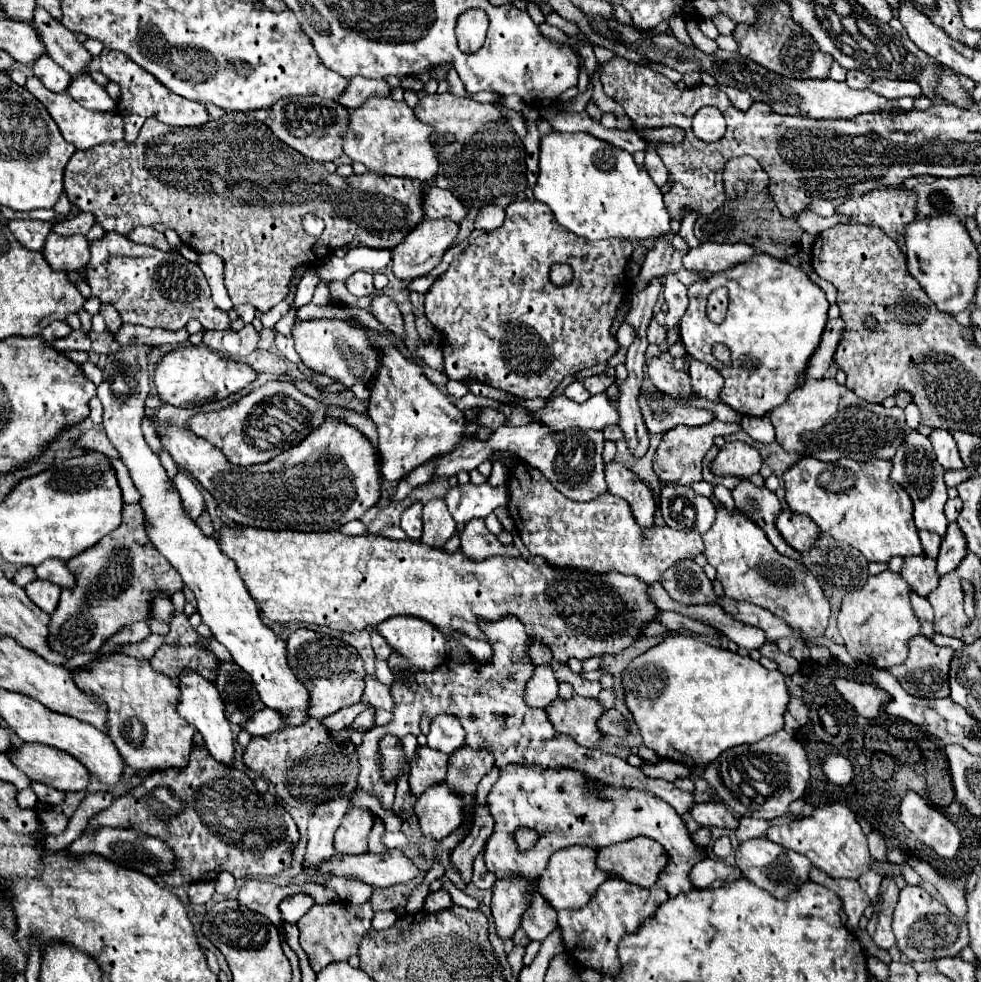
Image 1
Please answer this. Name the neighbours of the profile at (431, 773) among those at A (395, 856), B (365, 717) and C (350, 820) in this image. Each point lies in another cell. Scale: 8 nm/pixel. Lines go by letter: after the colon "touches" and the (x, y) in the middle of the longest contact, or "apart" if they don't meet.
A: apart
B: apart
C: apart

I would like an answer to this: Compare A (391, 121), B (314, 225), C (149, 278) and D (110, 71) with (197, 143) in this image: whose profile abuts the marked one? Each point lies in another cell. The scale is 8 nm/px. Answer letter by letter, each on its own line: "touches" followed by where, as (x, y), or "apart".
A: touches (398, 176)
B: touches (318, 217)
C: touches (115, 232)
D: touches (165, 124)

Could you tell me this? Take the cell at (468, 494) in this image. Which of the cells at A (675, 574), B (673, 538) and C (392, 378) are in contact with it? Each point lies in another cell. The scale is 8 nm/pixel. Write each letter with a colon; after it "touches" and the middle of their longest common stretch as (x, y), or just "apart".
A: apart
B: touches (508, 494)
C: apart

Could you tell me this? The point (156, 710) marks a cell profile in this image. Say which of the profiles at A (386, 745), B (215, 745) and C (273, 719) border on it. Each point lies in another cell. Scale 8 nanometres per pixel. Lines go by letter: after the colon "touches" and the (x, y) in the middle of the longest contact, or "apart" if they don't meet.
A: apart
B: touches (180, 714)
C: apart

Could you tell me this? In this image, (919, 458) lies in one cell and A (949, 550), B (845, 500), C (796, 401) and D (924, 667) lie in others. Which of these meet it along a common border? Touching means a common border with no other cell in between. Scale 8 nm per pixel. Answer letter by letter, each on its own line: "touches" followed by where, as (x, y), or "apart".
A: touches (946, 530)
B: touches (906, 493)
C: touches (899, 445)
D: apart

